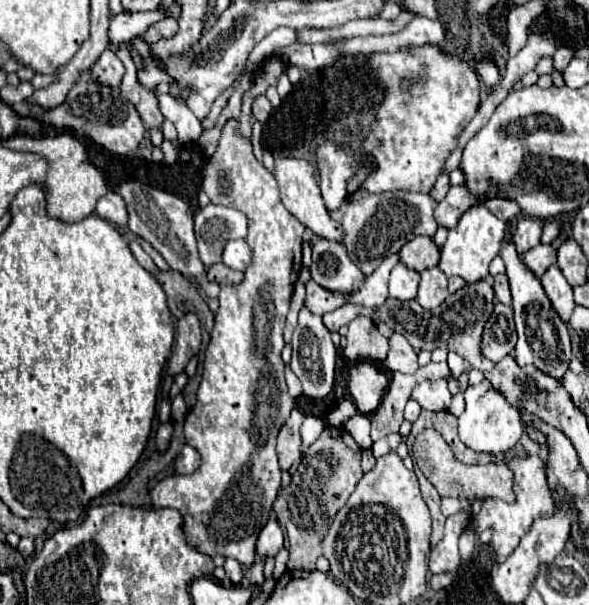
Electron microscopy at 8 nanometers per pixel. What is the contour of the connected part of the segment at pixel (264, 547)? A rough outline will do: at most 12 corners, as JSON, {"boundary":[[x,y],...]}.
{"boundary":[[269,521],[257,539],[257,555],[275,557],[283,549],[283,531]]}

